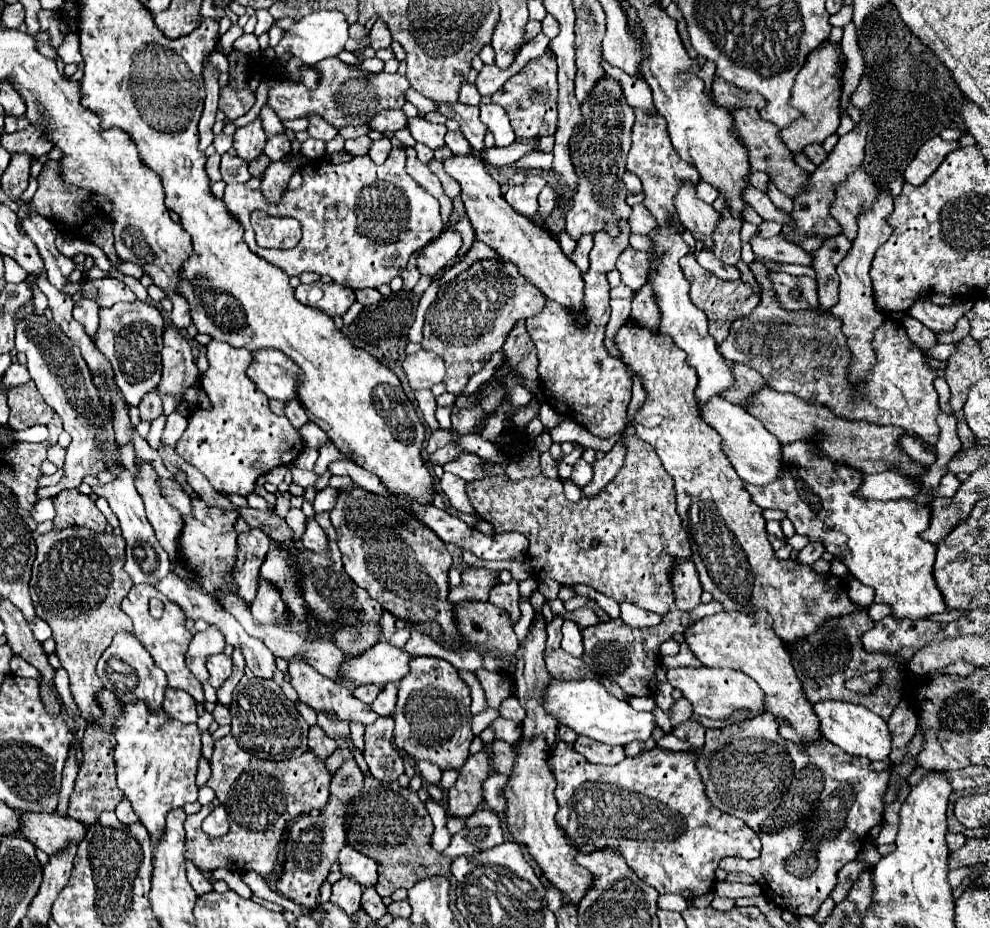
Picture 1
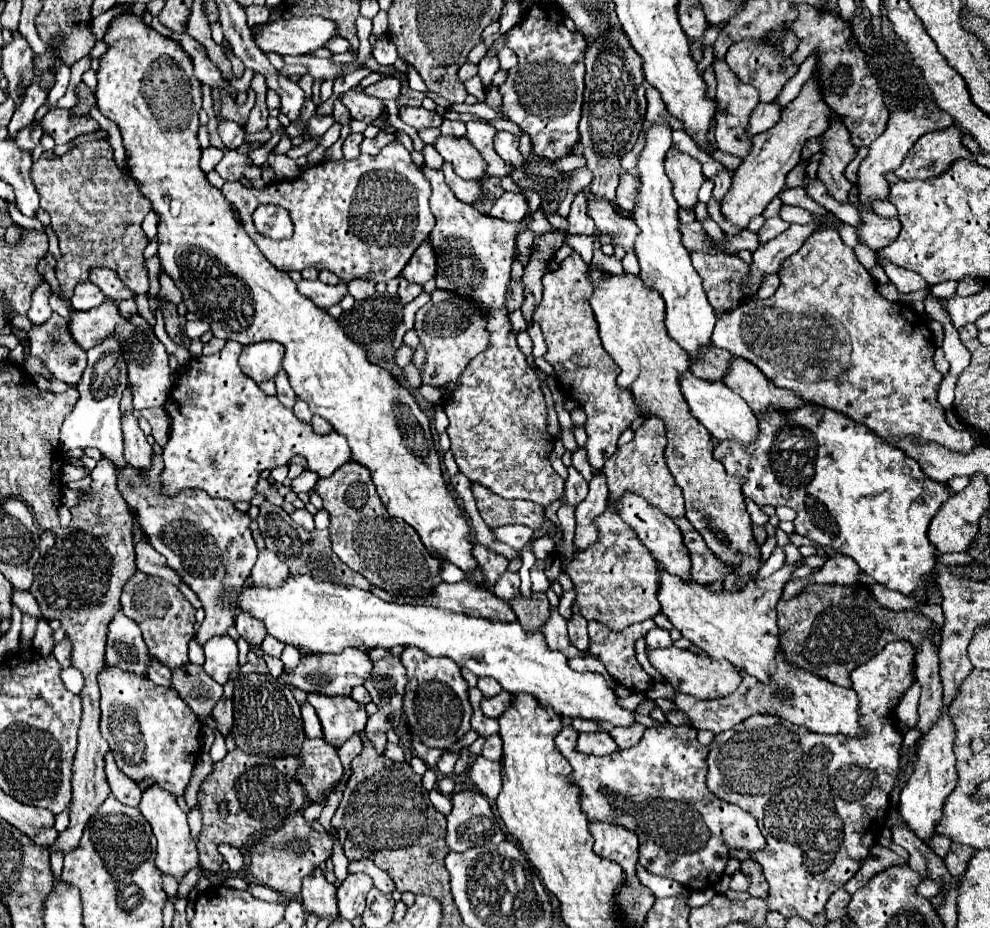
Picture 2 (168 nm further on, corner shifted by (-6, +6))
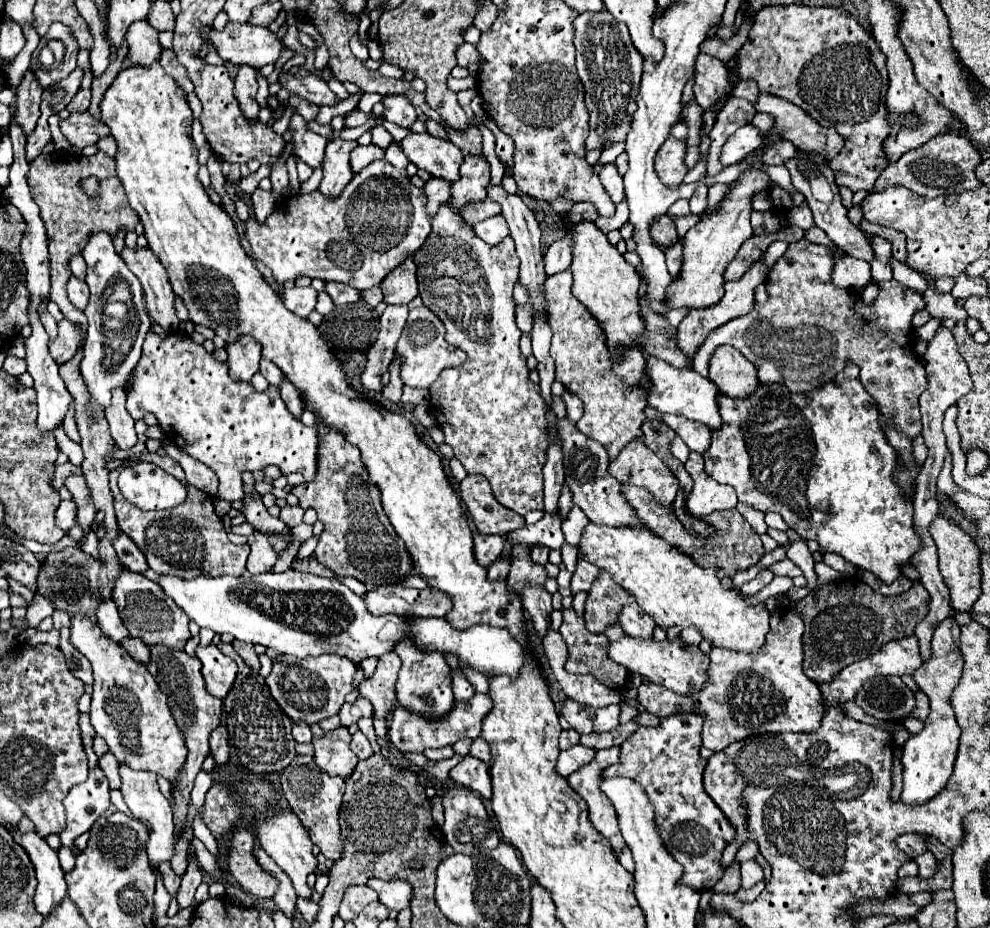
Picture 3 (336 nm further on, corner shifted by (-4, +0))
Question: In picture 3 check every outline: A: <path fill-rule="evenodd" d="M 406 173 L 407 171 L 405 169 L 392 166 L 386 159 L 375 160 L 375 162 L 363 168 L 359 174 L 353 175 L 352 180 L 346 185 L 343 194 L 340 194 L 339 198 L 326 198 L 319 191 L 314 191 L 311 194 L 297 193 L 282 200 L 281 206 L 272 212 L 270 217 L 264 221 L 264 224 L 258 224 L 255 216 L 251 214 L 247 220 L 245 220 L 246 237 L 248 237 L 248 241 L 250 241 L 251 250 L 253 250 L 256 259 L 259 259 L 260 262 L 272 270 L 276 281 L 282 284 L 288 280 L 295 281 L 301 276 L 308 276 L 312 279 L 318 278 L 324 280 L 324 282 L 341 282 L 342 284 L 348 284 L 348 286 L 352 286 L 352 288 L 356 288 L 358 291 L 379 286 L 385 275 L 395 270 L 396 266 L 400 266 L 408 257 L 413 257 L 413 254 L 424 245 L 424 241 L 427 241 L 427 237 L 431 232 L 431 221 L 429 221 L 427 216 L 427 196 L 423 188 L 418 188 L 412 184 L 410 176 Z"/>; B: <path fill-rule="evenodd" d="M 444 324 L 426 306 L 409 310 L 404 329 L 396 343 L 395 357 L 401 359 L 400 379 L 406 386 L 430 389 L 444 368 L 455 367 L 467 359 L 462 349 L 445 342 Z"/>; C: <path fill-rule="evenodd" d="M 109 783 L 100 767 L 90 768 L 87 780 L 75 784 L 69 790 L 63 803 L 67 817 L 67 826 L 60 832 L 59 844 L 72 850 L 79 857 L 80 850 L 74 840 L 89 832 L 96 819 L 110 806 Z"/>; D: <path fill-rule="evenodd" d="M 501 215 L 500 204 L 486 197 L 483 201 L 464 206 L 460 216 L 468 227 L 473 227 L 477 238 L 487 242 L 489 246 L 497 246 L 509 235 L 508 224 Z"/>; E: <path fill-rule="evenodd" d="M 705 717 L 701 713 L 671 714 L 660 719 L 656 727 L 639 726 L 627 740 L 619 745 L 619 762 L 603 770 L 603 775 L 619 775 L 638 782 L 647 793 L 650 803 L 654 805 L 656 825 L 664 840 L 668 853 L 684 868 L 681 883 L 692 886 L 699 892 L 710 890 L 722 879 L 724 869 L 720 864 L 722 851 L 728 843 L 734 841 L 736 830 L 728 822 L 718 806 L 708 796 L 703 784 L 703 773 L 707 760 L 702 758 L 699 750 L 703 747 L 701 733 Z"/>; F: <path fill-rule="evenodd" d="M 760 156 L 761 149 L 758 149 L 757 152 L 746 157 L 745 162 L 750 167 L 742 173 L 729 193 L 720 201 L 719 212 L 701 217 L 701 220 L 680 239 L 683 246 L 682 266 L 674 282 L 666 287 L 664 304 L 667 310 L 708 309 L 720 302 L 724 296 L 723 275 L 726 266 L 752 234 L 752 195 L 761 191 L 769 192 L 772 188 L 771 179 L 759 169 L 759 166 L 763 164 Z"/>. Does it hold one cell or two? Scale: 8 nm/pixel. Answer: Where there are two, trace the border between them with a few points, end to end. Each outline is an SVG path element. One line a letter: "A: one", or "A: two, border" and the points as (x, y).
A: one
B: one
C: one
D: two, border (500, 215), (483, 219), (473, 227)
E: one
F: one

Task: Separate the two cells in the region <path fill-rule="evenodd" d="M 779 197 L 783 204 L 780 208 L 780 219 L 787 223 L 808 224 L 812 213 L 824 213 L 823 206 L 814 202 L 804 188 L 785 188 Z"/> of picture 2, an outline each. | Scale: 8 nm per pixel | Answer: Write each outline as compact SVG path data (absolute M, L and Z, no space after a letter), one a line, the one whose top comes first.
M785 188L781 194L779 194L781 201L784 204L791 204L791 206L799 206L805 210L809 210L810 213L824 213L823 206L814 202L810 196L808 196L804 188Z
M782 204L780 208L780 219L787 223L808 224L811 222L812 213L799 206L791 204Z

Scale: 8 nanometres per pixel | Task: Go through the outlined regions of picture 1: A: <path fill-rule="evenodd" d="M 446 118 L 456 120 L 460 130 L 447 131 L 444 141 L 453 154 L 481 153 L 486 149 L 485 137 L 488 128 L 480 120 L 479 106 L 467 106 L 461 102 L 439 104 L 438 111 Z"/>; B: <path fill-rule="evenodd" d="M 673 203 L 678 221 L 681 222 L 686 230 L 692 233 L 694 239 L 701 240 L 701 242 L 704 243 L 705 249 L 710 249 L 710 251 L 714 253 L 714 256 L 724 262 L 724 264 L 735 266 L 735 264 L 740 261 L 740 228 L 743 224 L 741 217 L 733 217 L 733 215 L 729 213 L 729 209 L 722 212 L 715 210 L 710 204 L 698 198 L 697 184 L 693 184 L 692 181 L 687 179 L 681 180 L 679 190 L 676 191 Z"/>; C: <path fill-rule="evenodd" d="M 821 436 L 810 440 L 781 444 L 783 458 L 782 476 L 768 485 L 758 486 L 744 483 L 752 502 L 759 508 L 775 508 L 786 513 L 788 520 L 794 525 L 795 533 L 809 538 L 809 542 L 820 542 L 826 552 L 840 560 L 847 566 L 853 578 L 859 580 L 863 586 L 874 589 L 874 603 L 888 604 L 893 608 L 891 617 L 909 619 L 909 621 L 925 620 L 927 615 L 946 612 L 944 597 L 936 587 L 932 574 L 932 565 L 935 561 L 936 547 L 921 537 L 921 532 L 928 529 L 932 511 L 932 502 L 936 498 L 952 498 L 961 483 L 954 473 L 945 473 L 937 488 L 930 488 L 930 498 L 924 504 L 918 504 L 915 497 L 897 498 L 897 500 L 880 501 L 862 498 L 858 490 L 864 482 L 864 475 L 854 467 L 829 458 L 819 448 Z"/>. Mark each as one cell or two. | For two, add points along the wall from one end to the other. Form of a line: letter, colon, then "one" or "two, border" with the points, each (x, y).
A: two, border (460, 130), (460, 133), (473, 152)
B: two, border (721, 212), (715, 230), (711, 235), (711, 251)
C: one

